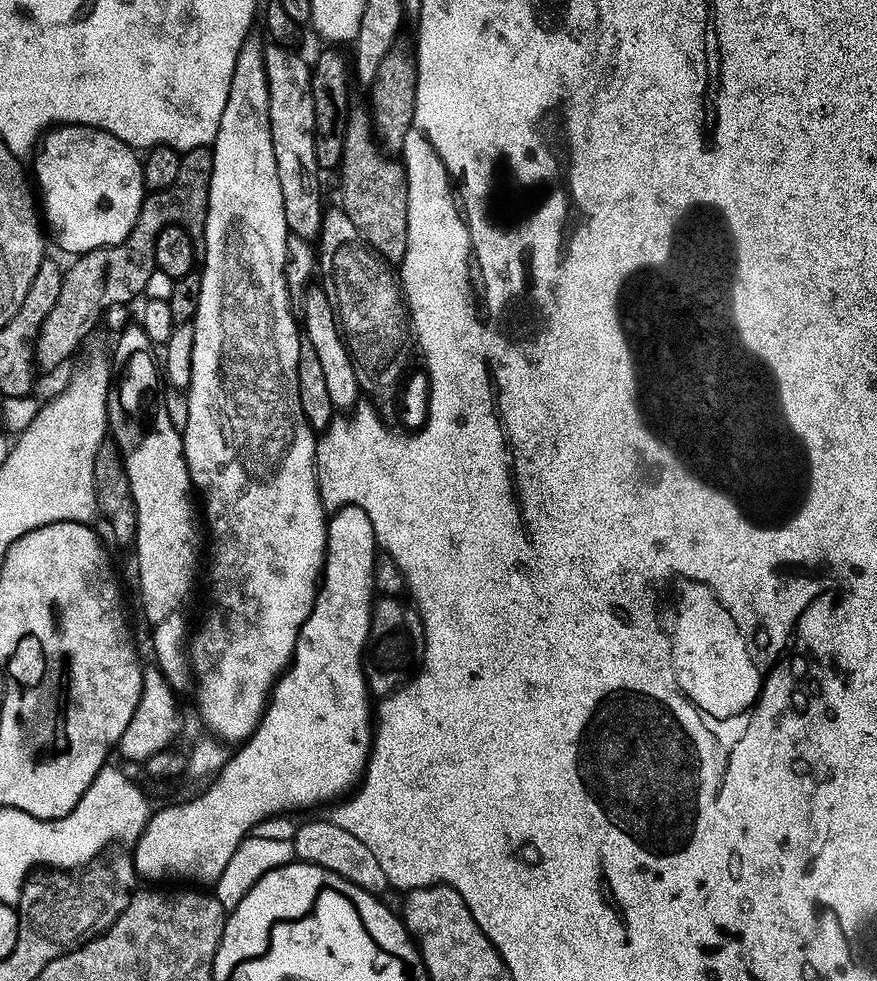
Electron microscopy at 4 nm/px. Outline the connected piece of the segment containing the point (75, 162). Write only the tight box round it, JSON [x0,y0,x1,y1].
[34,124,146,251]

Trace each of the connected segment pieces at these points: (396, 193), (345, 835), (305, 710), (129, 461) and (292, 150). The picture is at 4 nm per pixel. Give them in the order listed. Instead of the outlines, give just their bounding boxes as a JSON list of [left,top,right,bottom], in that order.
[[339,111,408,265],[290,818,390,894],[220,504,378,834],[107,324,200,690],[264,46,326,242]]

